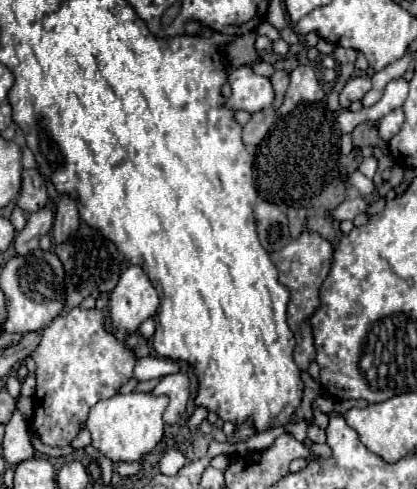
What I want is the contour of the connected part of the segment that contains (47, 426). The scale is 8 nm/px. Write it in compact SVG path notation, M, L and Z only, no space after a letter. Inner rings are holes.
M75 307L69 315L53 319L53 323L41 329L39 335L41 341L33 355L29 355L37 367L37 401L31 429L43 443L65 447L77 437L77 425L87 419L89 409L97 401L111 397L133 377L135 355L105 331L103 313L99 309Z

